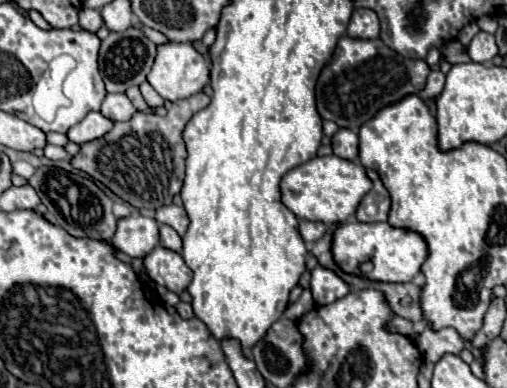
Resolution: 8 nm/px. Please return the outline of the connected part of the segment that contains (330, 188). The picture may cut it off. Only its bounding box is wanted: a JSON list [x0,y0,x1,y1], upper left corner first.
[282,156,372,224]

